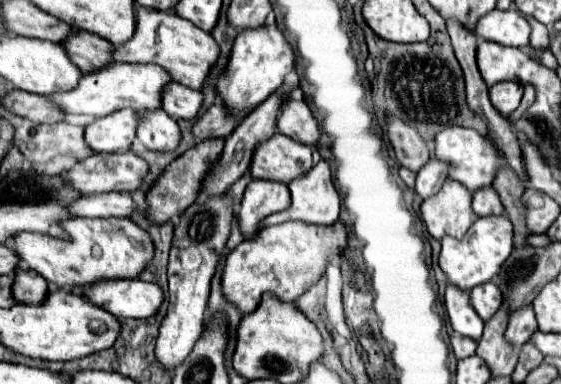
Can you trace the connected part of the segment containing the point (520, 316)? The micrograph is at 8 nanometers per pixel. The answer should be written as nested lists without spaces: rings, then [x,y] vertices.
[[[531,304],[515,310],[511,314],[511,320],[509,320],[509,326],[507,326],[507,340],[513,344],[513,346],[523,346],[531,336],[533,332],[537,330],[537,324],[535,324],[535,312],[531,308]]]

